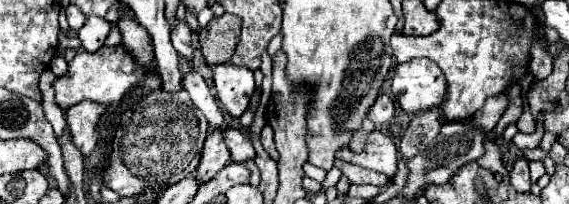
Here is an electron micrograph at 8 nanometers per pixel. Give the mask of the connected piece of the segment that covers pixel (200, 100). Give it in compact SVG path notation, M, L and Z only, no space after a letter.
M186 72L184 78L182 78L182 84L184 84L184 88L188 90L192 102L204 112L204 116L206 116L208 122L210 122L210 126L212 126L214 130L218 130L218 128L222 126L224 116L222 116L222 112L220 112L220 108L218 108L218 102L216 102L214 96L210 94L210 88L206 86L204 78L202 78L198 72Z

